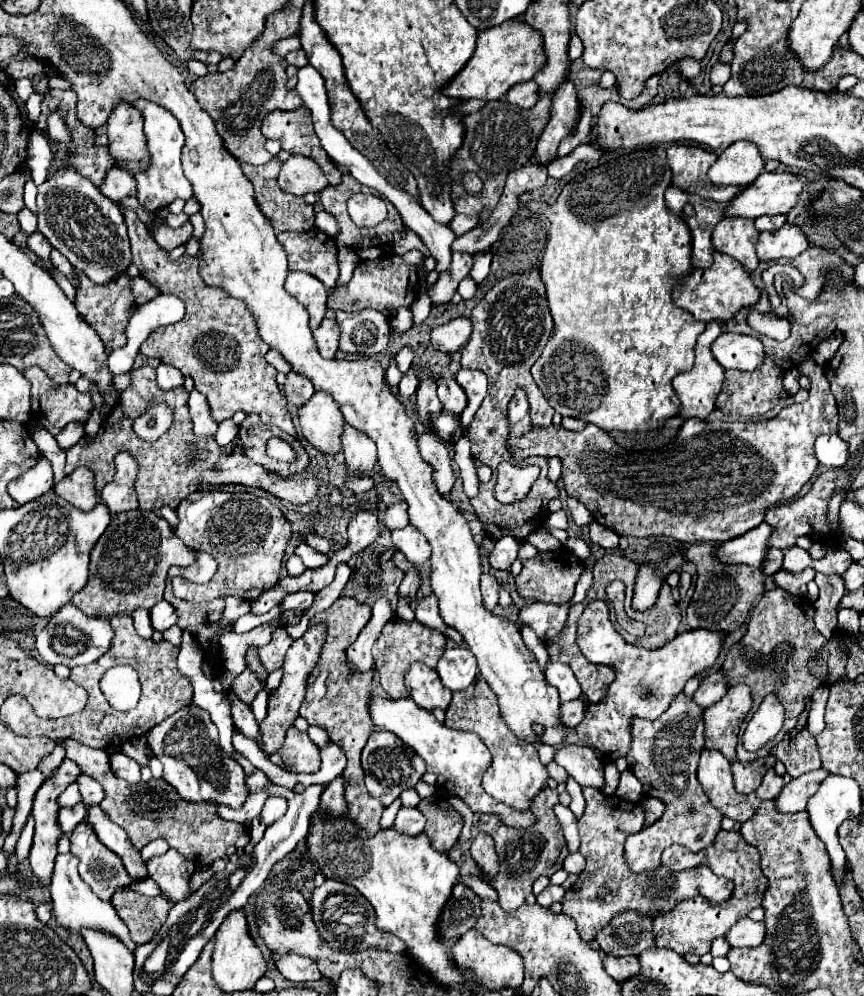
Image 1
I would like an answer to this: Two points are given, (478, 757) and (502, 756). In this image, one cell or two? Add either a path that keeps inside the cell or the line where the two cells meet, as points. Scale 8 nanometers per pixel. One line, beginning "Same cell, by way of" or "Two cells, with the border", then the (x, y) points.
Two cells, with the border (445, 723), (446, 726), (453, 729), (474, 731), (491, 752), (492, 763), (483, 775), (483, 789), (500, 804), (508, 805), (521, 812), (530, 808)

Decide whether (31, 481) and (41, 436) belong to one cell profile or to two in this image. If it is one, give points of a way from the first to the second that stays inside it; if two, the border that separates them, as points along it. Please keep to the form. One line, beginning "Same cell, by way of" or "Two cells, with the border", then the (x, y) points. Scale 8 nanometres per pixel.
Two cells, with the border (41, 456), (45, 457), (52, 465), (54, 474), (52, 489)

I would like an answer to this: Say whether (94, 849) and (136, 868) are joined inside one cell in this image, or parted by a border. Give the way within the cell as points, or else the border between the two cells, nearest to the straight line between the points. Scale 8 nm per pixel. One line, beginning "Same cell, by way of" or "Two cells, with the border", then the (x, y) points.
Two cells, with the border (88, 824), (93, 826), (101, 843), (104, 843), (113, 853), (116, 853), (121, 858), (126, 872), (129, 873), (133, 882)

